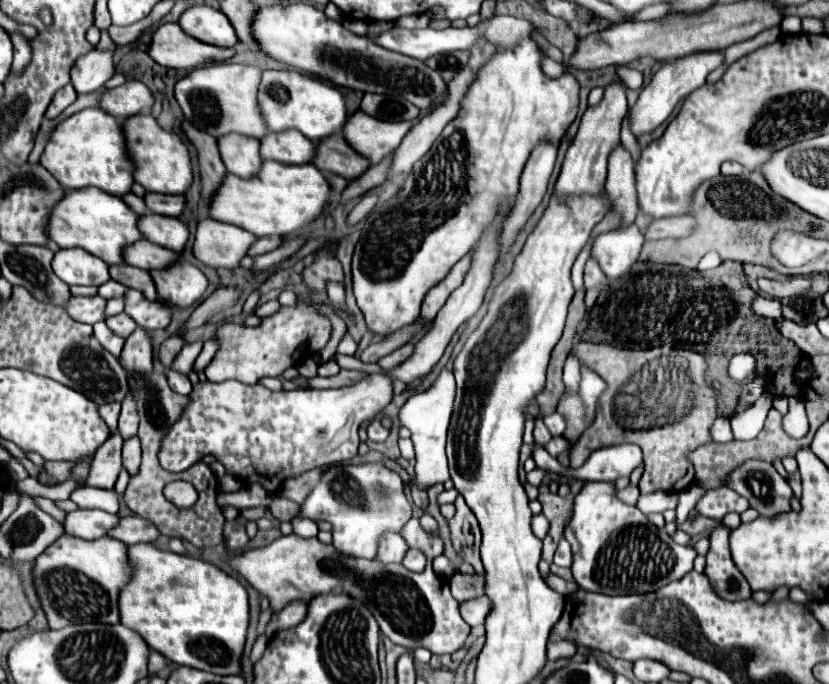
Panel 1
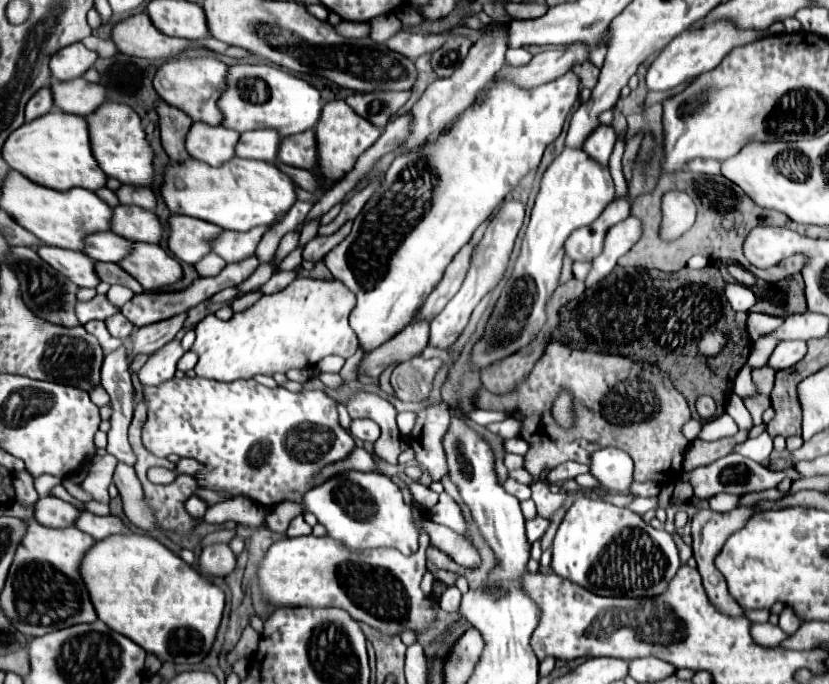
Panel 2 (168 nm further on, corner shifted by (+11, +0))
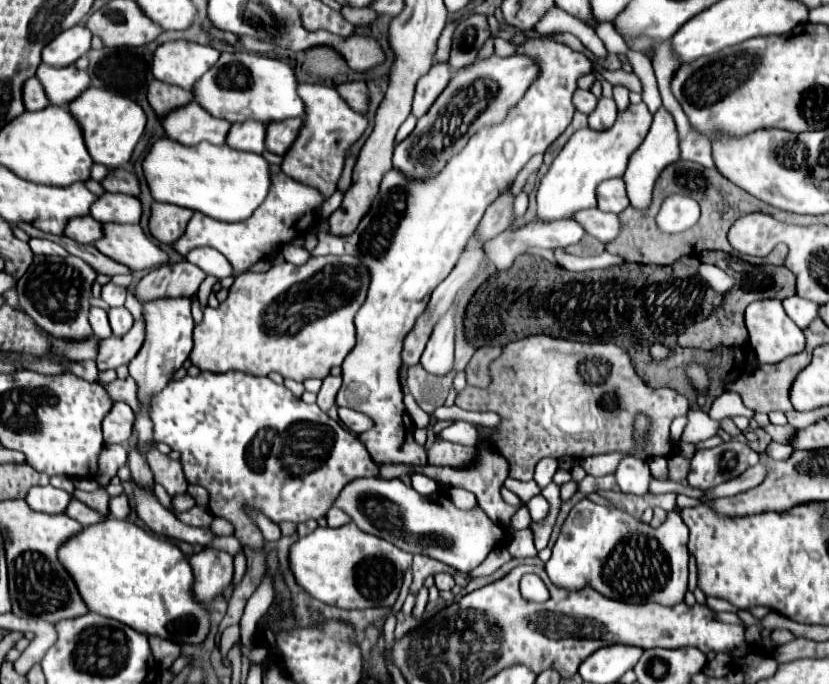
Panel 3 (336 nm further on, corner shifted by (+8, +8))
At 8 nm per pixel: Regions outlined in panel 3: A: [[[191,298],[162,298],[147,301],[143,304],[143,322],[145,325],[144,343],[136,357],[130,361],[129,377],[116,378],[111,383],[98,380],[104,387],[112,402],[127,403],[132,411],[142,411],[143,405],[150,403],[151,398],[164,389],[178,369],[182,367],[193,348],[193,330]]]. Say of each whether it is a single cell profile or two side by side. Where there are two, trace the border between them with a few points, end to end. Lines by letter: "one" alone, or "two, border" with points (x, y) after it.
A: two, border (129, 376), (137, 384), (137, 399), (142, 403)

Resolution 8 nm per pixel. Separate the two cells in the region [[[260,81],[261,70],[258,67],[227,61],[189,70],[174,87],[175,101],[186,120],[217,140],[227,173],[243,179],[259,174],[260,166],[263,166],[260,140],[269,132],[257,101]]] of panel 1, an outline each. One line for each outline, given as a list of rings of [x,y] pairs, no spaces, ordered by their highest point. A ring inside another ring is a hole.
[[[232,61],[211,63],[188,71],[174,87],[175,101],[184,117],[197,129],[219,140],[226,134],[240,134],[256,140],[263,139],[269,131],[257,101],[261,70]]]
[[[226,134],[217,140],[219,153],[227,173],[243,179],[259,174],[263,160],[260,158],[260,140],[240,134]]]

